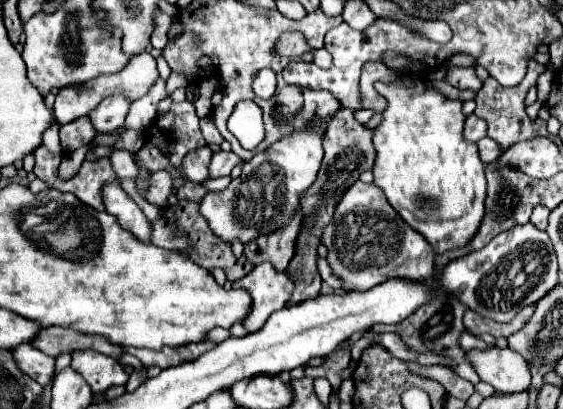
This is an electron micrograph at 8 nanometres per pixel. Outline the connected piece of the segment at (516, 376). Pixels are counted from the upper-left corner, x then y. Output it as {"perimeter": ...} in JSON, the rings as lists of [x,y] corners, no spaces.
{"perimeter":[[[510,347],[470,349],[466,359],[472,363],[482,381],[490,383],[496,391],[518,393],[530,387],[530,367],[522,355],[516,355]]]}

